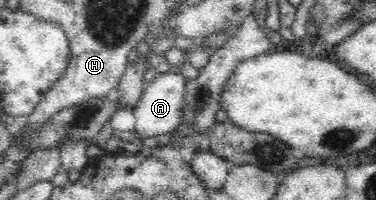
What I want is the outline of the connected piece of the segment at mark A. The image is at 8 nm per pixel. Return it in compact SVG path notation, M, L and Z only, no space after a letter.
M175 68L168 74L158 74L152 82L144 86L143 94L133 108L135 115L134 128L137 133L137 139L146 140L146 138L156 138L156 136L168 136L182 121L181 113L183 110L183 93L186 78L175 71Z

